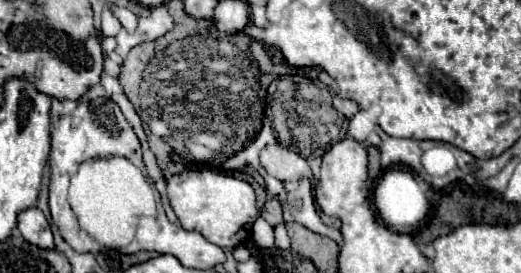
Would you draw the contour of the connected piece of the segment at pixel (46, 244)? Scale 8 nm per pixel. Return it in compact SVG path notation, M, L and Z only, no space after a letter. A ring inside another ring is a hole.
M30 207L28 211L20 211L18 231L32 245L38 245L42 249L52 249L54 247L50 225L48 225L44 213L38 207Z

